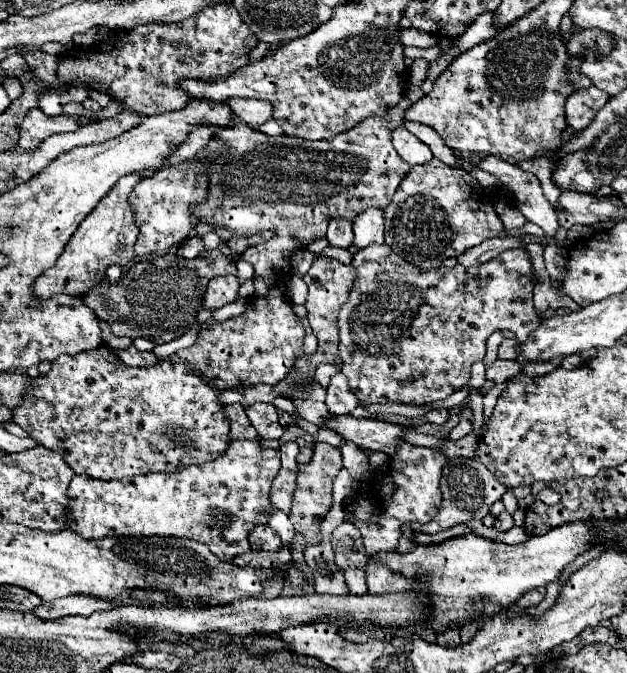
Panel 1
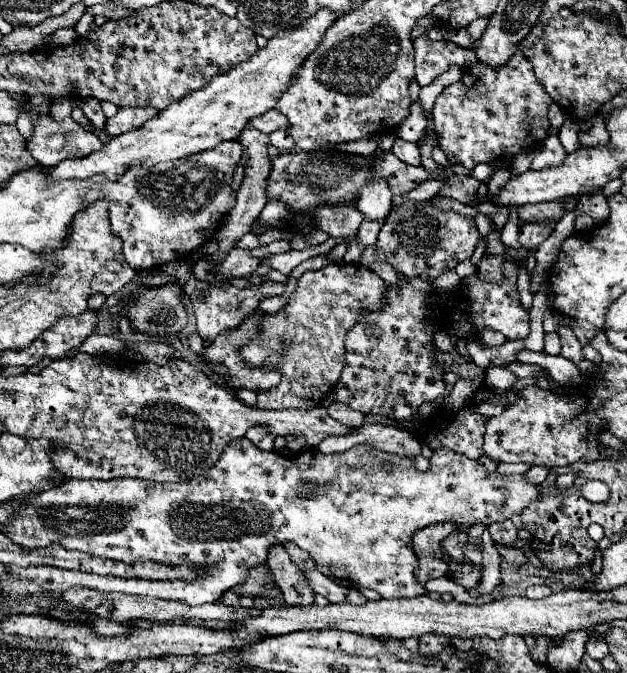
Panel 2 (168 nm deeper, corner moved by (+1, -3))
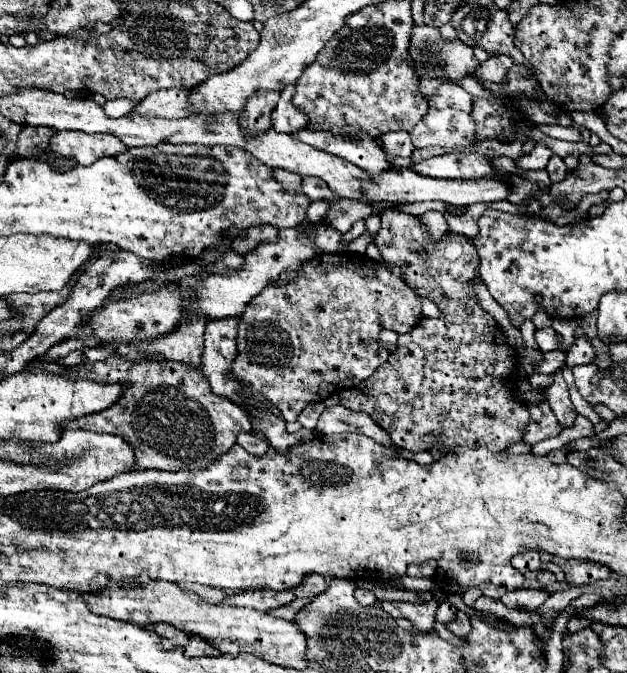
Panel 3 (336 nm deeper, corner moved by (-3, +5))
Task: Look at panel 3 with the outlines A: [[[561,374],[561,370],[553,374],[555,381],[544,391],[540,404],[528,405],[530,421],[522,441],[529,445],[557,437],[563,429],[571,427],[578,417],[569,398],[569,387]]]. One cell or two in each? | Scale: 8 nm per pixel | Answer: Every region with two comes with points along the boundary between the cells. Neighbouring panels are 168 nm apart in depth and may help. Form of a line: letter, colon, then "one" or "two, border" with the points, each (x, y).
A: two, border (544, 394), (548, 406), (559, 425), (563, 428)

